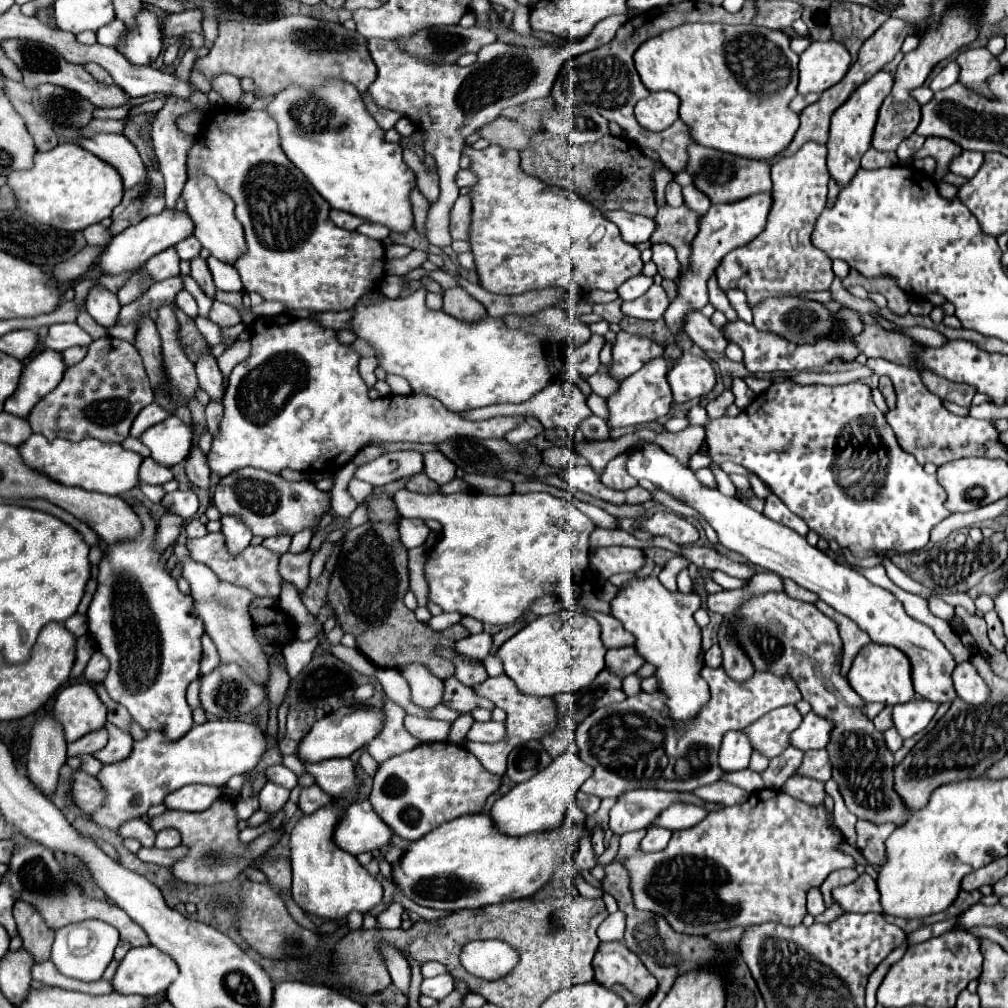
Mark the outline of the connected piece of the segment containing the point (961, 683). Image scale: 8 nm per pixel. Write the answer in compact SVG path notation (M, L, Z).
M964 661L964 663L956 665L956 669L952 671L952 683L954 683L954 689L956 689L958 697L964 699L966 703L980 705L988 699L990 689L970 661Z

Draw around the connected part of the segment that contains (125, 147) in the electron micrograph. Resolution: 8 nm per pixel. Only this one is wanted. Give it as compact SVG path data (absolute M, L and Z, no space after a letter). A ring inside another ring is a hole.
M98 133L92 135L90 139L80 139L76 141L108 165L112 165L120 177L124 189L134 189L146 179L146 167L136 151L136 147L118 133Z

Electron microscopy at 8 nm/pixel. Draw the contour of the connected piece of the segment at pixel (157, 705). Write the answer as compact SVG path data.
M136 499L126 501L136 515L140 517L142 531L130 539L120 541L114 545L108 545L98 569L98 589L94 593L94 599L88 609L88 631L92 639L98 645L98 651L102 651L110 661L110 671L104 679L104 687L108 689L108 695L124 705L132 719L138 721L146 731L156 729L162 731L168 741L180 739L192 725L192 709L186 703L186 687L190 681L200 677L200 659L202 659L202 647L200 637L204 635L204 623L194 613L194 599L192 595L184 595L178 589L176 579L166 569L166 561L162 559L162 551L154 549L156 539L156 519L152 517L150 509L142 505Z

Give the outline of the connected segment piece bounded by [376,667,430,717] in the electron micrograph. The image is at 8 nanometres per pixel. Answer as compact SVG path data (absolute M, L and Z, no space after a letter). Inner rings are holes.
M376 669L376 679L380 681L380 685L384 687L384 693L402 709L406 709L408 715L418 715L418 717L430 717L430 713L418 705L412 705L410 699L410 689L408 683L400 677L400 673L396 673L396 669Z

